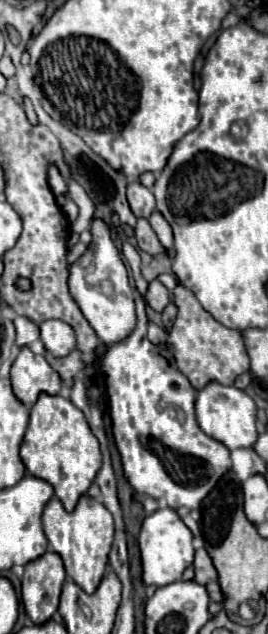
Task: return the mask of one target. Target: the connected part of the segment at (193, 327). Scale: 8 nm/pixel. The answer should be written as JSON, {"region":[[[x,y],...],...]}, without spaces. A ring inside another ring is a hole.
{"region":[[[181,283],[171,291],[171,299],[177,305],[177,317],[169,331],[169,349],[177,361],[179,371],[191,381],[191,385],[201,391],[207,383],[217,381],[221,385],[233,385],[235,379],[249,371],[249,355],[245,351],[243,335],[235,329],[227,329],[217,323],[195,299],[195,295]]]}

